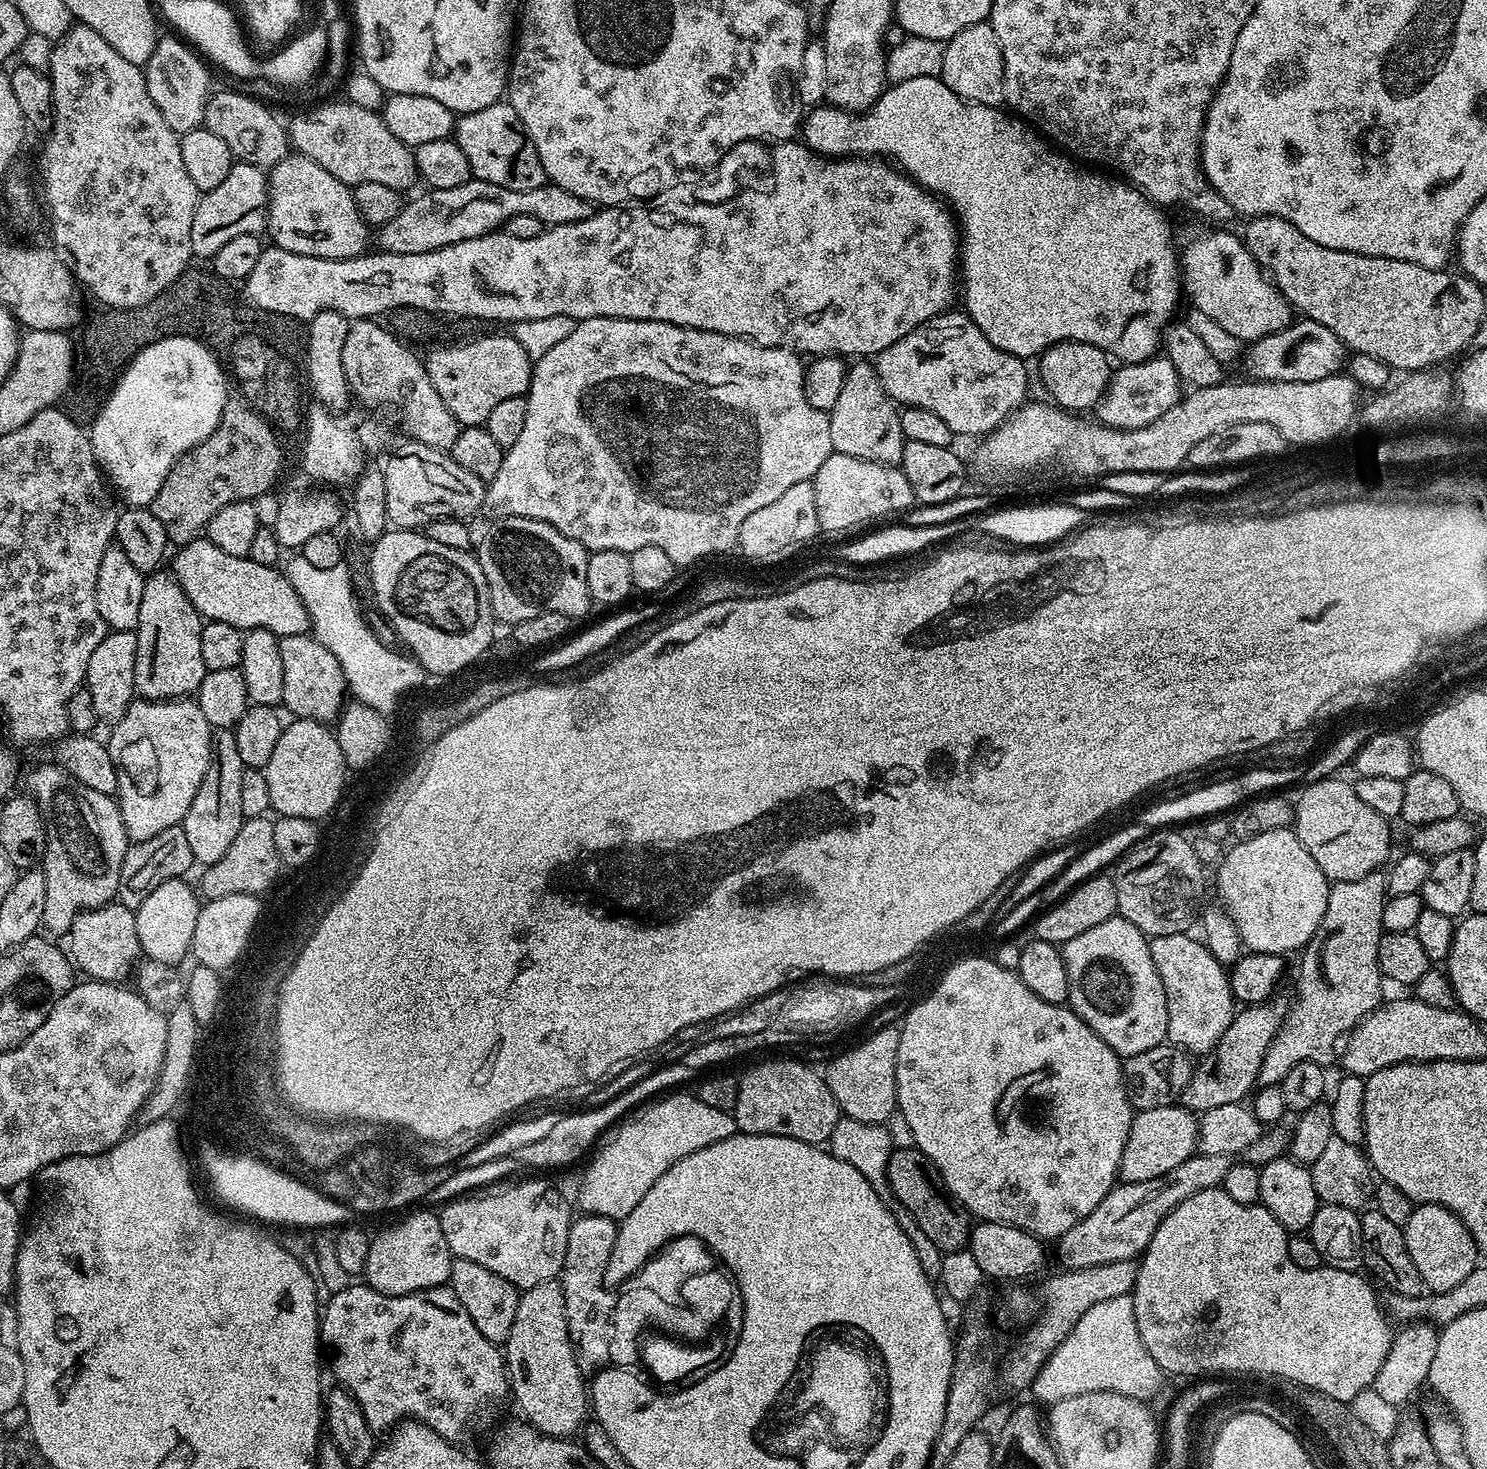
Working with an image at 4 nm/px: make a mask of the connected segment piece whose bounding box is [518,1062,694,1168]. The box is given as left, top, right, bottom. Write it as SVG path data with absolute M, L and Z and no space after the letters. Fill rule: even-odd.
M682 1062L661 1066L656 1072L645 1075L645 1080L640 1080L637 1084L636 1081L629 1083L626 1091L618 1094L618 1098L614 1098L610 1102L596 1104L595 1106L591 1106L592 1108L586 1109L585 1112L572 1112L569 1116L564 1117L561 1115L557 1119L554 1130L550 1130L550 1134L546 1134L546 1138L538 1138L538 1142L530 1142L530 1146L522 1146L522 1150L518 1153L519 1163L524 1168L564 1168L567 1164L574 1163L575 1160L582 1159L581 1161L583 1161L593 1151L597 1141L617 1121L627 1117L629 1112L639 1108L641 1104L651 1101L653 1098L659 1097L669 1090L676 1090L684 1086L684 1083L691 1076L694 1076L693 1069L687 1068ZM604 1131L606 1132L603 1134ZM592 1143L594 1143L593 1148Z

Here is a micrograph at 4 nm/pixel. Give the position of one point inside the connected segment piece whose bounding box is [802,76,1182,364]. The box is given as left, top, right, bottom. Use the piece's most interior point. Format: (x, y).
(1049, 251)

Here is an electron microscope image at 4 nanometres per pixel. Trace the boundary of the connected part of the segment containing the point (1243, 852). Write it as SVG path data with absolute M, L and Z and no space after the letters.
M1291 827L1270 830L1266 834L1258 834L1249 840L1233 843L1233 848L1223 853L1222 859L1215 869L1216 892L1220 895L1219 903L1224 911L1232 916L1241 936L1243 947L1248 952L1265 952L1266 954L1289 954L1303 949L1304 945L1316 936L1318 926L1322 922L1322 914L1326 914L1328 889L1330 881L1322 874L1318 862L1310 858L1306 846L1298 842L1295 831Z

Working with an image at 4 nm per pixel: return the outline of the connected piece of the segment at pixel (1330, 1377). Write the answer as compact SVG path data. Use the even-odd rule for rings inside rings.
M1223 1187L1202 1190L1186 1198L1186 1202L1174 1206L1174 1210L1166 1214L1158 1230L1154 1230L1154 1238L1149 1242L1147 1250L1139 1257L1136 1285L1130 1293L1134 1302L1134 1318L1138 1326L1138 1334L1150 1358L1158 1362L1161 1373L1173 1372L1176 1376L1200 1378L1210 1374L1214 1368L1260 1369L1260 1371L1284 1373L1286 1376L1304 1381L1304 1384L1322 1388L1331 1396L1341 1398L1352 1396L1357 1388L1371 1381L1372 1374L1379 1367L1384 1352L1390 1350L1394 1337L1393 1329L1388 1329L1389 1317L1382 1307L1381 1297L1379 1295L1376 1297L1375 1290L1360 1277L1359 1271L1338 1270L1327 1266L1302 1270L1302 1266L1294 1266L1288 1249L1288 1237L1289 1233L1278 1222L1278 1218L1274 1218L1274 1214L1270 1214L1270 1210L1266 1210L1263 1204L1234 1202L1234 1198L1230 1198L1230 1194L1226 1194Z

